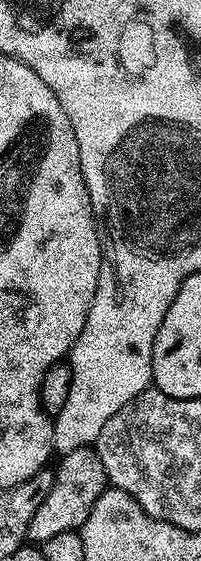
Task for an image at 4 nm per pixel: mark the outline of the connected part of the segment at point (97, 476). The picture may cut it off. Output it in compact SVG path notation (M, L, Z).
M94 448L71 451L62 454L58 460L53 491L49 491L45 503L37 507L33 520L29 522L28 542L42 543L45 539L53 539L53 535L61 531L82 530L85 519L89 519L89 511L93 511L93 503L97 503L103 490L108 488L107 472Z

